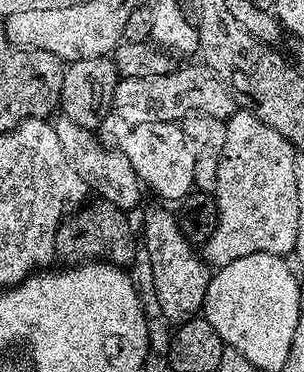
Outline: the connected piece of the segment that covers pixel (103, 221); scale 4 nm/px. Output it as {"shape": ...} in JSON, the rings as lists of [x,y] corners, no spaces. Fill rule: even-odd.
{"shape":[[[93,201],[86,209],[70,214],[57,231],[56,254],[61,255],[70,264],[76,265],[86,261],[113,263],[116,267],[125,269],[132,264],[137,256],[139,243],[133,240],[133,227],[129,224],[130,216],[120,211],[118,207],[104,201]]]}

